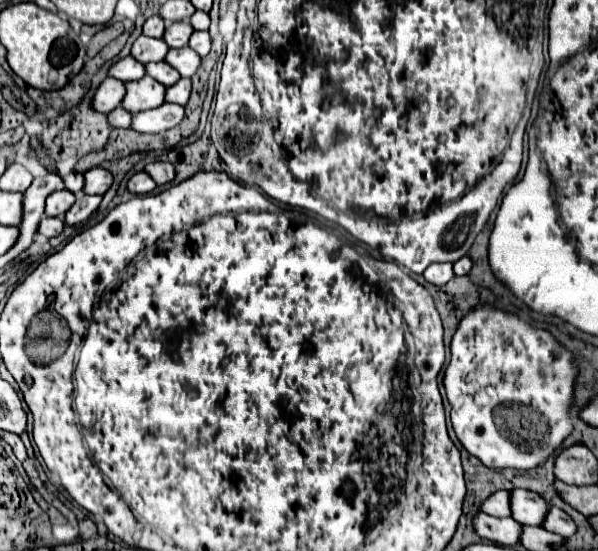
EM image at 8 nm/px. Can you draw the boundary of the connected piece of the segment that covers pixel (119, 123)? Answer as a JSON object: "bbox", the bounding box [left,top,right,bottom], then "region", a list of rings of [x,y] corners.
{"bbox":[108,107,132,129],"region":[[[116,107],[116,109],[112,109],[108,115],[108,121],[110,121],[110,127],[114,127],[114,129],[118,129],[118,127],[130,127],[130,123],[132,123],[132,115],[128,113],[128,111],[124,111],[122,107]]]}

